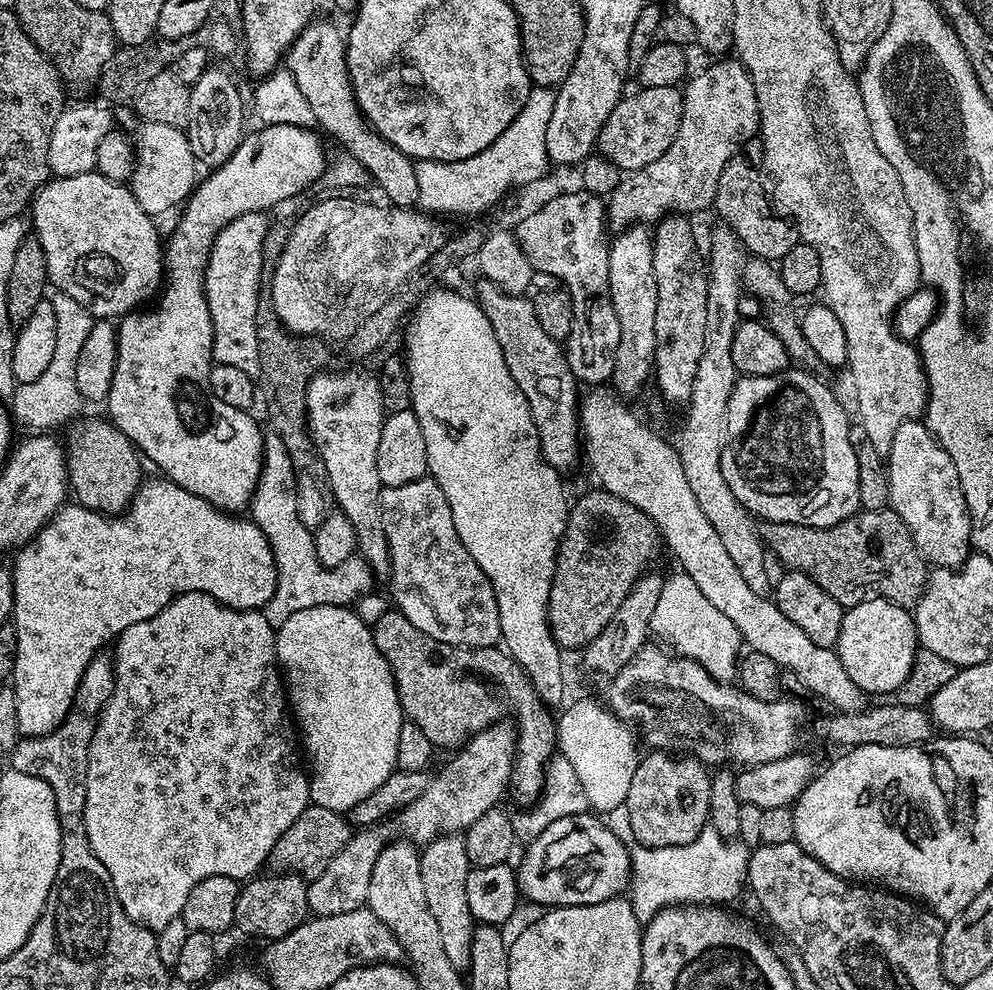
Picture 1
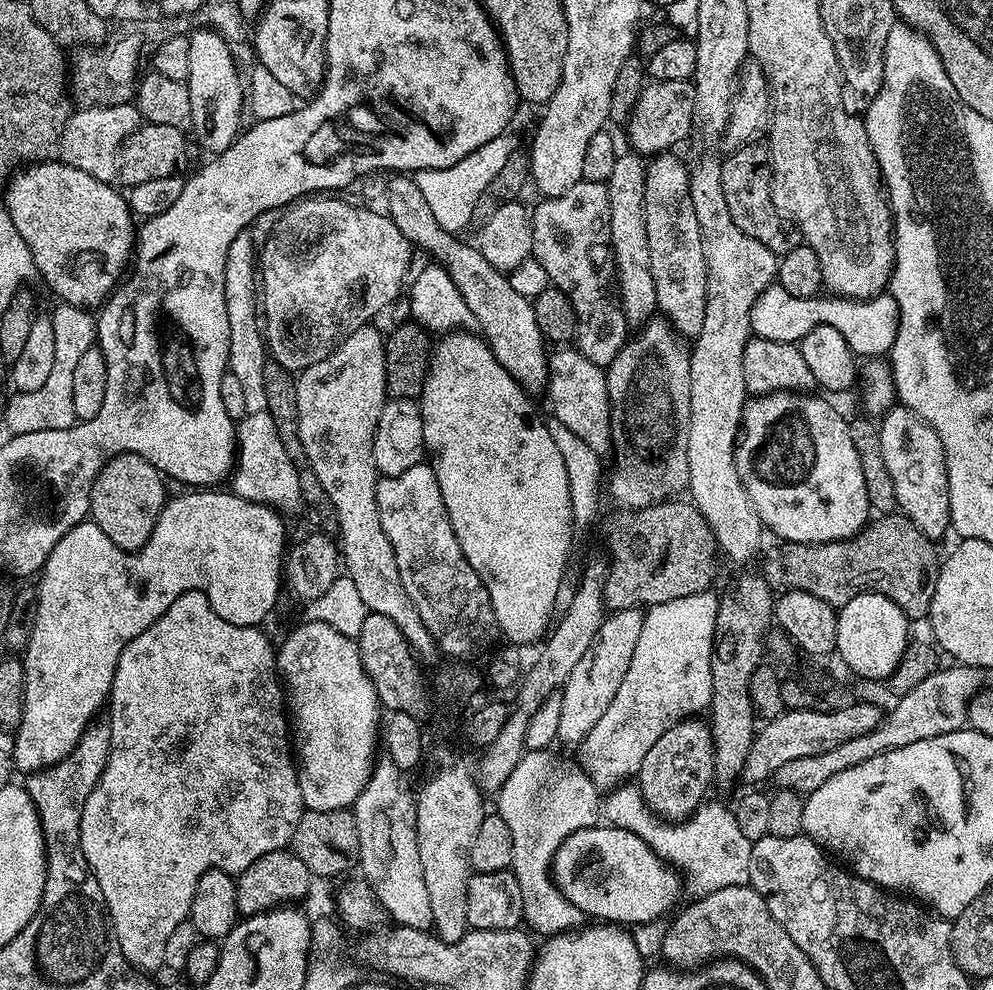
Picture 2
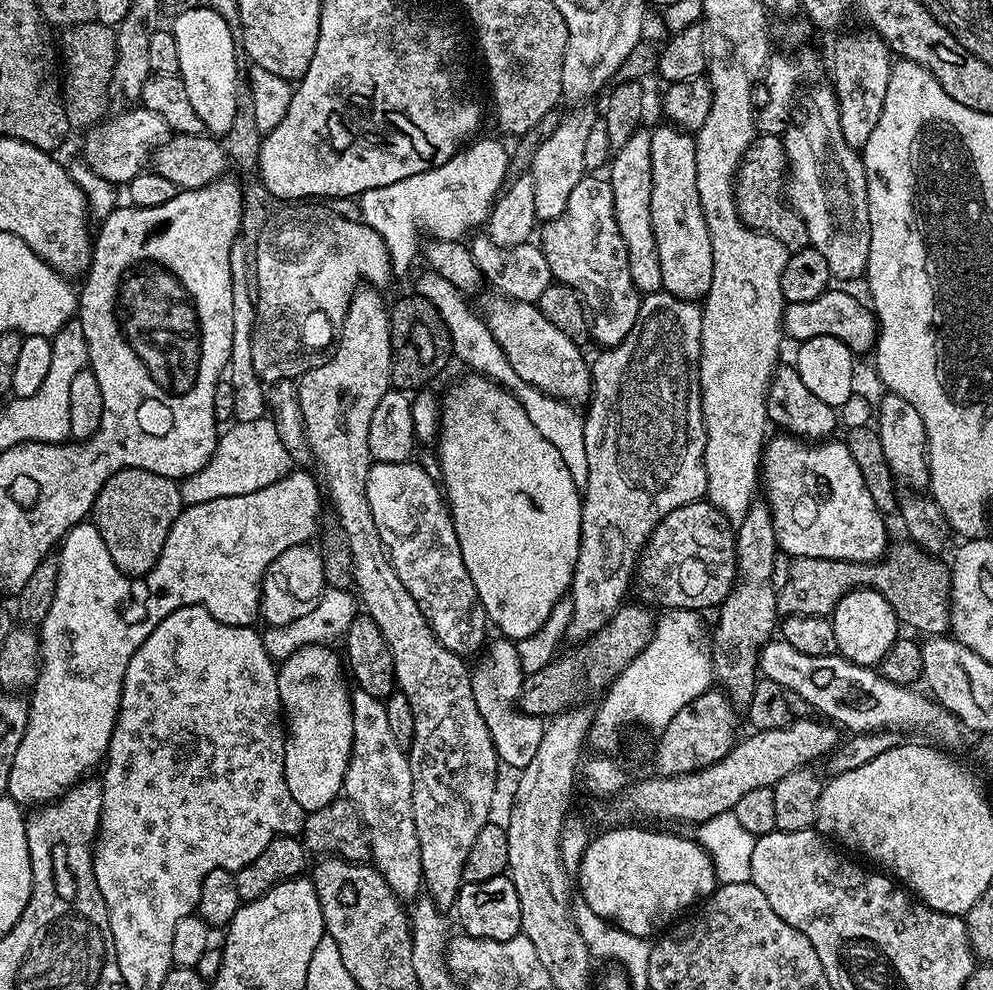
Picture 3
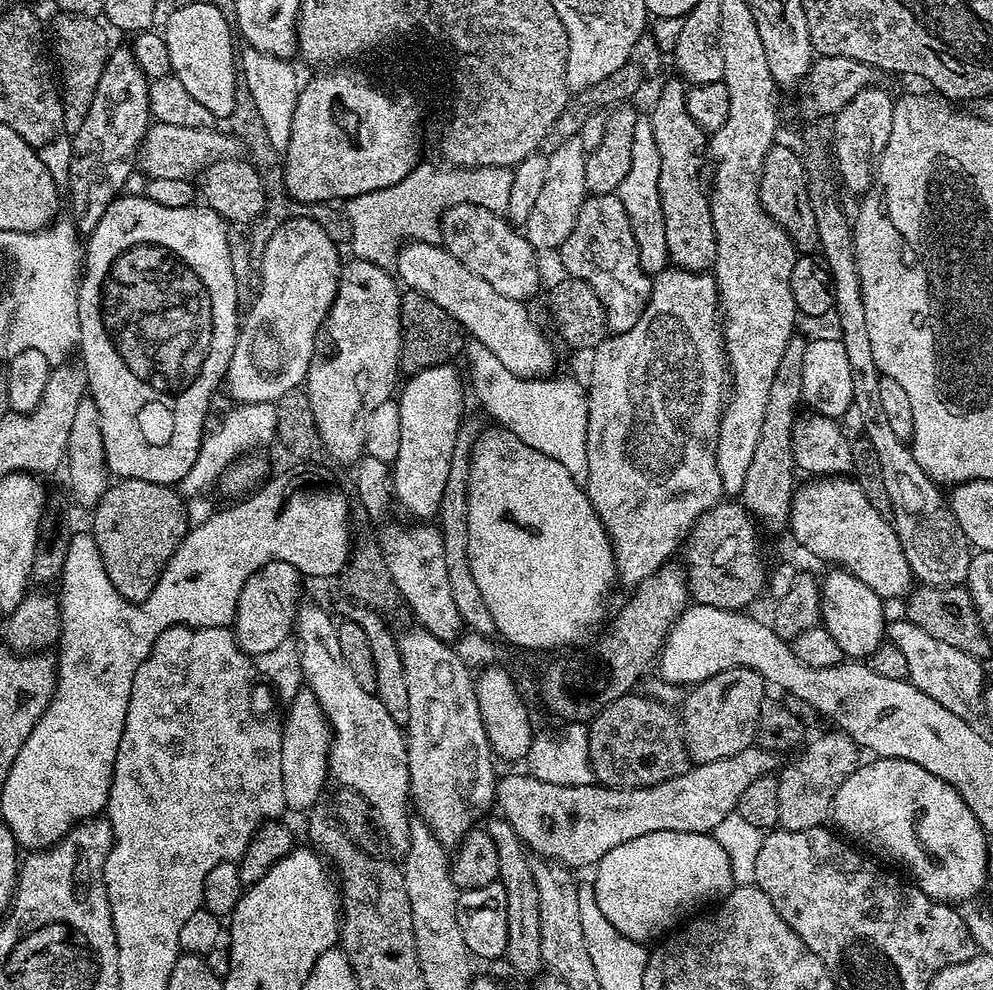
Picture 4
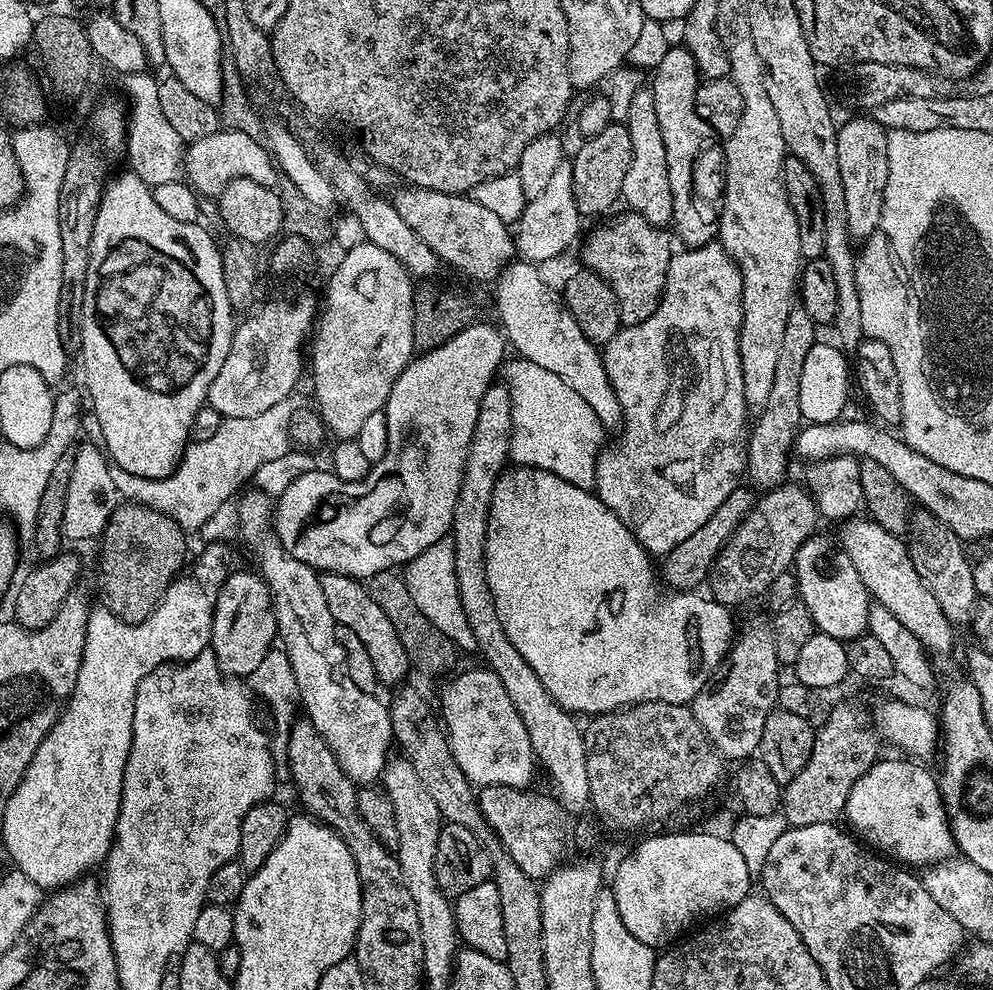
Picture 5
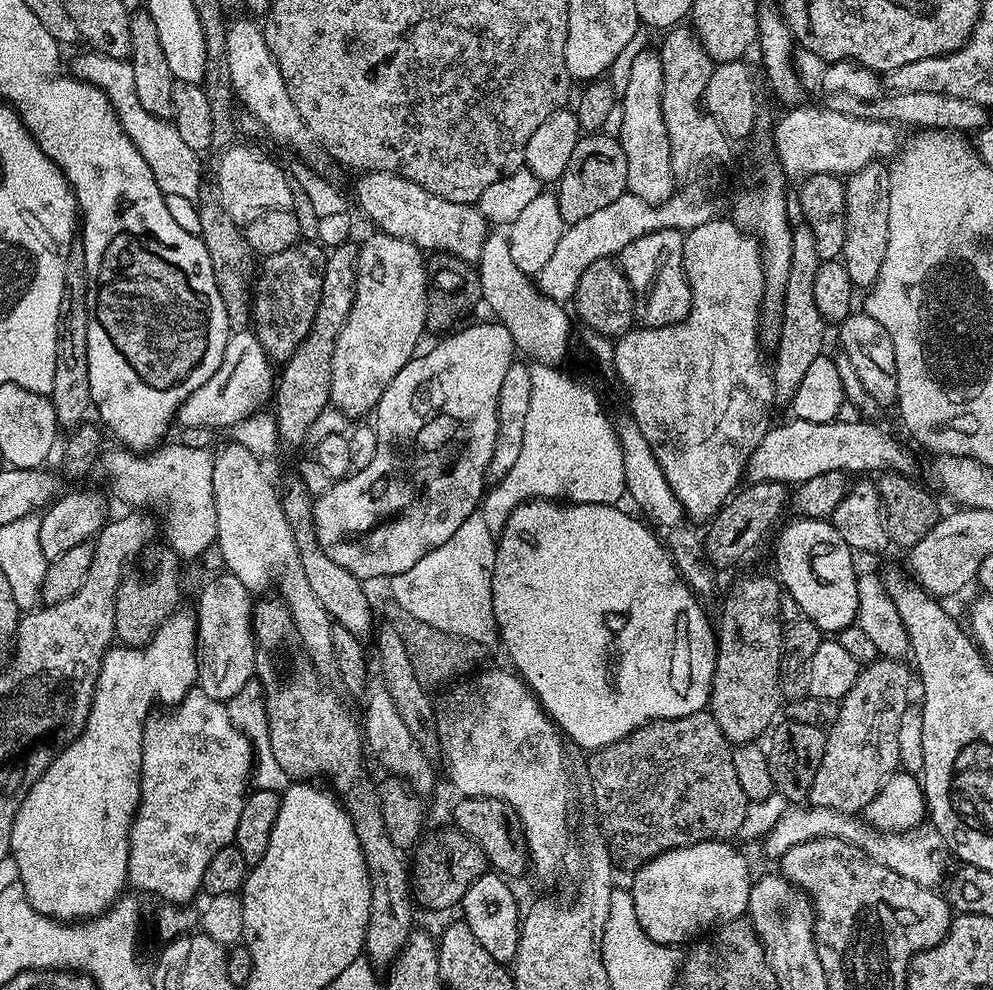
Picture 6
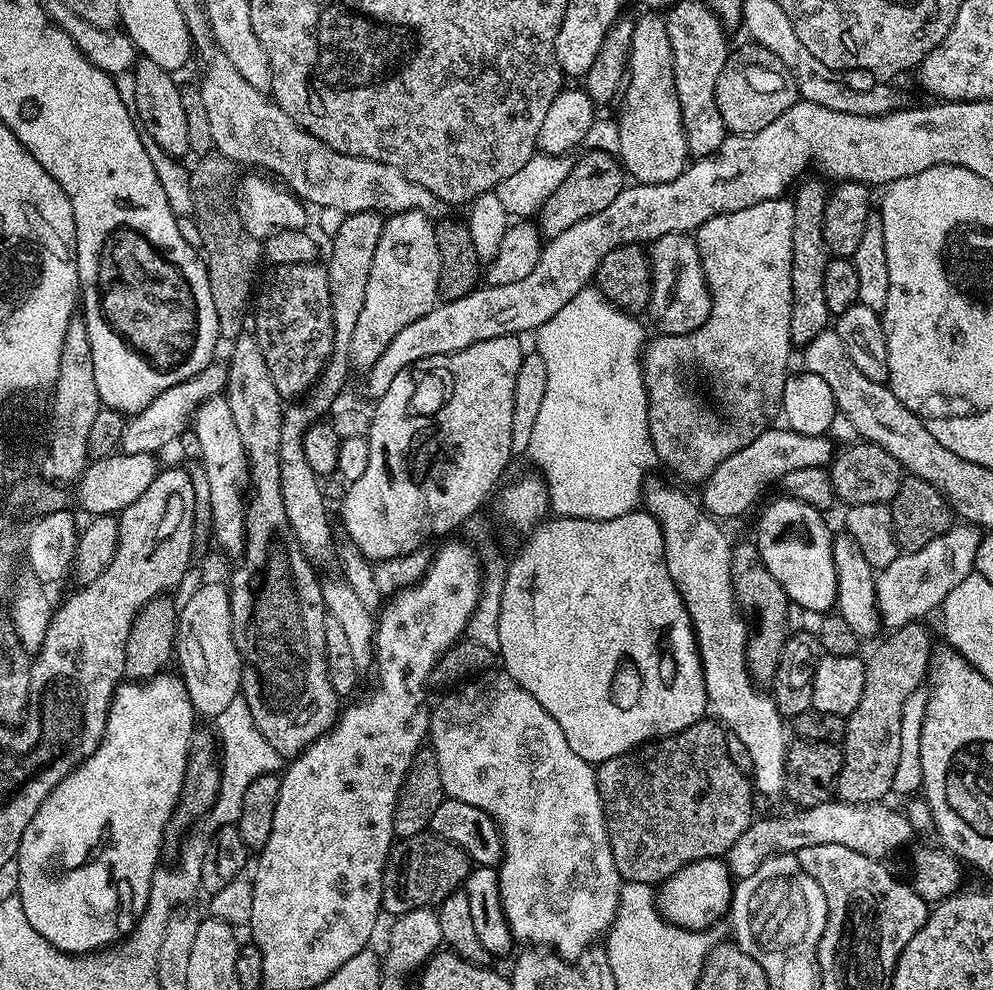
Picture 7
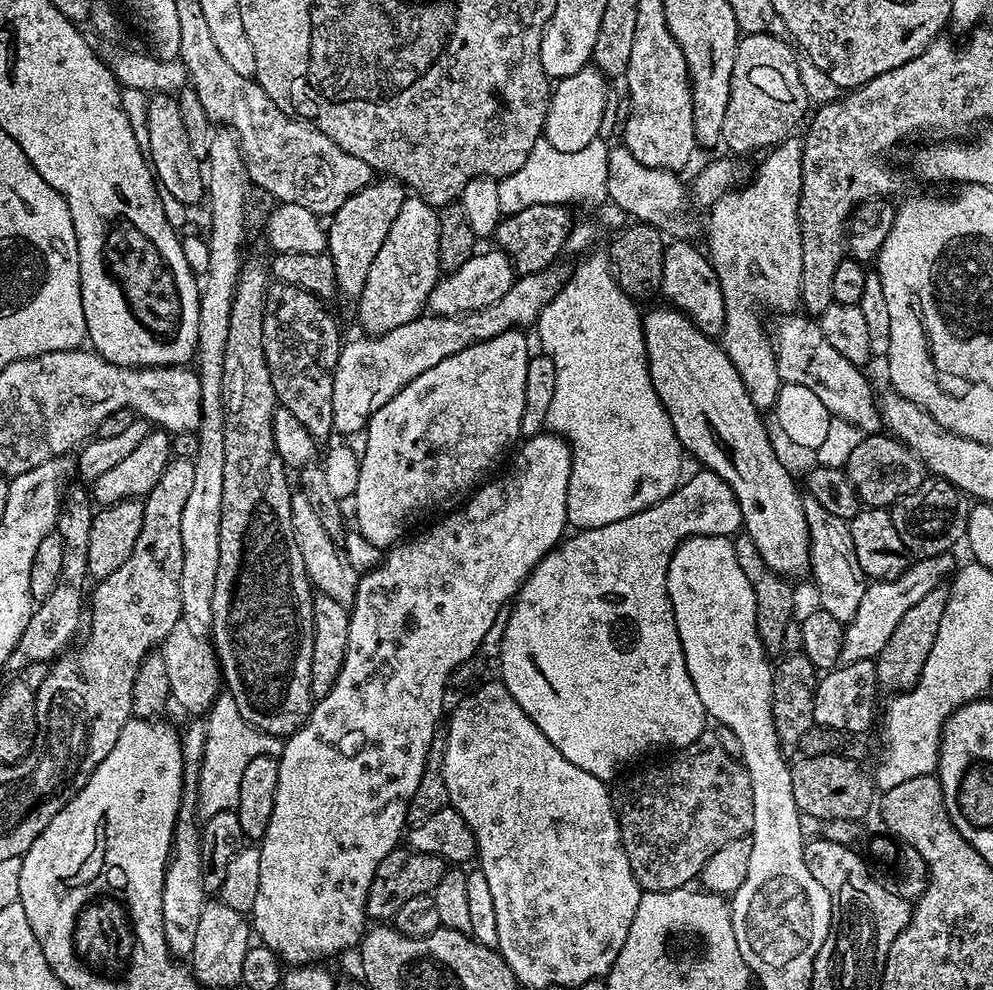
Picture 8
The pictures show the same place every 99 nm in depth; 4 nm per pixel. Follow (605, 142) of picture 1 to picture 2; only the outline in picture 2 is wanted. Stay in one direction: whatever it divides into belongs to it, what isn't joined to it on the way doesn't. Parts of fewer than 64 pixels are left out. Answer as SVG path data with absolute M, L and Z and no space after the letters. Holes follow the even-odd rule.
M652 80L645 83L634 110L628 116L628 140L631 151L644 158L651 158L661 152L675 149L691 132L694 132L694 106L696 105L696 86L691 80L662 82Z

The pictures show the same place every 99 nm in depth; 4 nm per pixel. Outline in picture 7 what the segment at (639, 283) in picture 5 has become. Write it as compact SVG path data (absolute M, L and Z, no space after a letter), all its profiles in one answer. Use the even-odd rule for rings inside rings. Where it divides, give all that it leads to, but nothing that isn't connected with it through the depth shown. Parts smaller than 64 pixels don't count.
M687 232L662 234L662 238L651 241L652 293L647 315L652 316L659 331L666 336L689 336L706 318L710 318L710 290L695 239Z

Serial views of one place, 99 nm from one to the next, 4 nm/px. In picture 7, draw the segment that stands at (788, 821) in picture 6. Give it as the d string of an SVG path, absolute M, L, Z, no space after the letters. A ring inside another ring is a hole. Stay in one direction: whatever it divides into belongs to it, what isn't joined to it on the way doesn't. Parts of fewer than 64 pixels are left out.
M839 798L823 800L818 806L810 806L792 810L789 816L772 816L769 820L753 819L752 825L730 846L726 853L728 871L737 881L750 878L754 870L767 856L777 854L799 854L806 846L822 846L837 844L847 846L849 850L858 850L858 854L866 854L873 858L884 858L887 852L900 848L914 830L910 826L907 815L887 808L887 803L851 804Z

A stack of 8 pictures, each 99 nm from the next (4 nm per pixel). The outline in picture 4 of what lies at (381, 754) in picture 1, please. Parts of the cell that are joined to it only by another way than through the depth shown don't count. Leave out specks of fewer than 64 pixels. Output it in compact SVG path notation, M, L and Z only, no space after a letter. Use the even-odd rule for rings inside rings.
M301 690L291 697L288 713L282 719L282 794L286 794L285 809L292 808L300 814L307 813L309 808L321 799L320 791L324 788L324 779L329 779L328 745L330 729L328 721L320 710L312 693Z

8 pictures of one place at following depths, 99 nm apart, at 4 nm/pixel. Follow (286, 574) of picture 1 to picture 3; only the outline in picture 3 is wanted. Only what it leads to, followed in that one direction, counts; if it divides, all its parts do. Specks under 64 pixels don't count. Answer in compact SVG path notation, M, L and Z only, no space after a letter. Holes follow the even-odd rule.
M271 417L236 422L224 431L217 439L215 453L206 467L179 483L179 496L186 506L217 498L236 497L238 494L256 493L281 480L292 470L292 455L278 438L277 426Z

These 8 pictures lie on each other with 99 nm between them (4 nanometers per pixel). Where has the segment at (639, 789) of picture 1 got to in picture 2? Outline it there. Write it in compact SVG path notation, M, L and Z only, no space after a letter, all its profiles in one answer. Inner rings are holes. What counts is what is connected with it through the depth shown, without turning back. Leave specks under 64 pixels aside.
M700 718L679 720L650 750L646 758L642 758L642 766L638 773L638 783L642 790L642 798L658 815L665 820L683 822L705 803L708 787L714 781L714 746L712 745L712 729Z

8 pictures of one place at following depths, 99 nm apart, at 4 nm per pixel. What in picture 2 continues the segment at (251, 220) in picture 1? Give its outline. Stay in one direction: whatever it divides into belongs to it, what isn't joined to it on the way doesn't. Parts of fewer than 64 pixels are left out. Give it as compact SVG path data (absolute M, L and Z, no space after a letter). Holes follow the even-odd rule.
M248 232L234 238L226 258L227 316L230 318L231 350L228 355L229 371L242 383L248 414L267 410L265 366L267 347L258 311L258 252Z

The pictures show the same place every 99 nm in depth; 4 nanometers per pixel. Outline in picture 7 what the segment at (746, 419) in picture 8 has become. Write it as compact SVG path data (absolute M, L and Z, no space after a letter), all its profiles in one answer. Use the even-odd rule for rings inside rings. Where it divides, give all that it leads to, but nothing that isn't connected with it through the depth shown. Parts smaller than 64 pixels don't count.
M777 495L777 500L772 500L760 512L760 521L756 524L756 537L754 543L760 560L774 574L774 578L782 586L782 590L788 596L791 603L802 606L811 612L828 614L836 608L836 571L834 570L834 554L832 553L832 542L834 532L828 529L824 521L825 513L819 508L810 506L801 500L795 500L793 496Z

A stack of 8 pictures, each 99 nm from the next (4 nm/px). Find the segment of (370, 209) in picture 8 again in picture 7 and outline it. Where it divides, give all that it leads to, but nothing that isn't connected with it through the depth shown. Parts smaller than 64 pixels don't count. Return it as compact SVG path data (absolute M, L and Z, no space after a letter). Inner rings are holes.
M353 212L341 220L344 221L337 226L336 237L332 240L332 253L326 259L330 278L330 302L334 310L334 350L322 374L317 378L316 385L305 392L302 398L285 407L282 446L278 450L282 506L286 506L286 518L290 518L294 538L312 562L316 562L319 556L333 555L334 539L332 540L332 522L328 518L329 503L324 495L321 477L316 475L310 462L306 462L304 435L311 424L317 423L333 411L332 403L339 398L340 391L348 380L354 330L358 327L358 314L362 314L362 302L366 302L366 282L370 282L370 266L374 263L374 250L378 250L378 238L382 238L385 217L379 212Z

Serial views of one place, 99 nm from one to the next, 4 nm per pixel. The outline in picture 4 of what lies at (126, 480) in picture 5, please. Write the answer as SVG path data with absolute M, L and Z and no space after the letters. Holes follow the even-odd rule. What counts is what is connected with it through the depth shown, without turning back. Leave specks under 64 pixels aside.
M248 403L248 404L236 404L231 412L226 416L222 425L218 430L214 432L205 433L204 440L199 446L198 457L195 458L193 466L191 466L190 471L186 474L179 483L179 489L181 493L188 498L196 494L200 494L206 491L211 485L214 486L221 476L223 475L225 469L231 465L237 458L248 453L253 453L258 449L268 443L273 443L276 437L277 430L277 410L275 403Z

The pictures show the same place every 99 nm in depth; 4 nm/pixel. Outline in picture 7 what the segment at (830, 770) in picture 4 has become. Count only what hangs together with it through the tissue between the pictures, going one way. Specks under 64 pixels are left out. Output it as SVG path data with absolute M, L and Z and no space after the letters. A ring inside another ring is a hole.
M917 622L891 629L888 637L866 660L866 686L862 698L851 712L842 741L840 773L834 781L837 797L851 804L875 804L892 792L894 769L898 767L898 753L902 750L902 706L906 698L925 683L934 643L927 623Z

